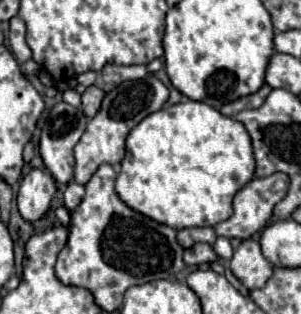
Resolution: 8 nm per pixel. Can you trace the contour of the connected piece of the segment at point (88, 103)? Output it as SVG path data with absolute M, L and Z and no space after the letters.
M87 87L87 91L83 93L83 113L85 113L89 119L97 115L103 97L105 97L105 91L101 91L99 87Z

